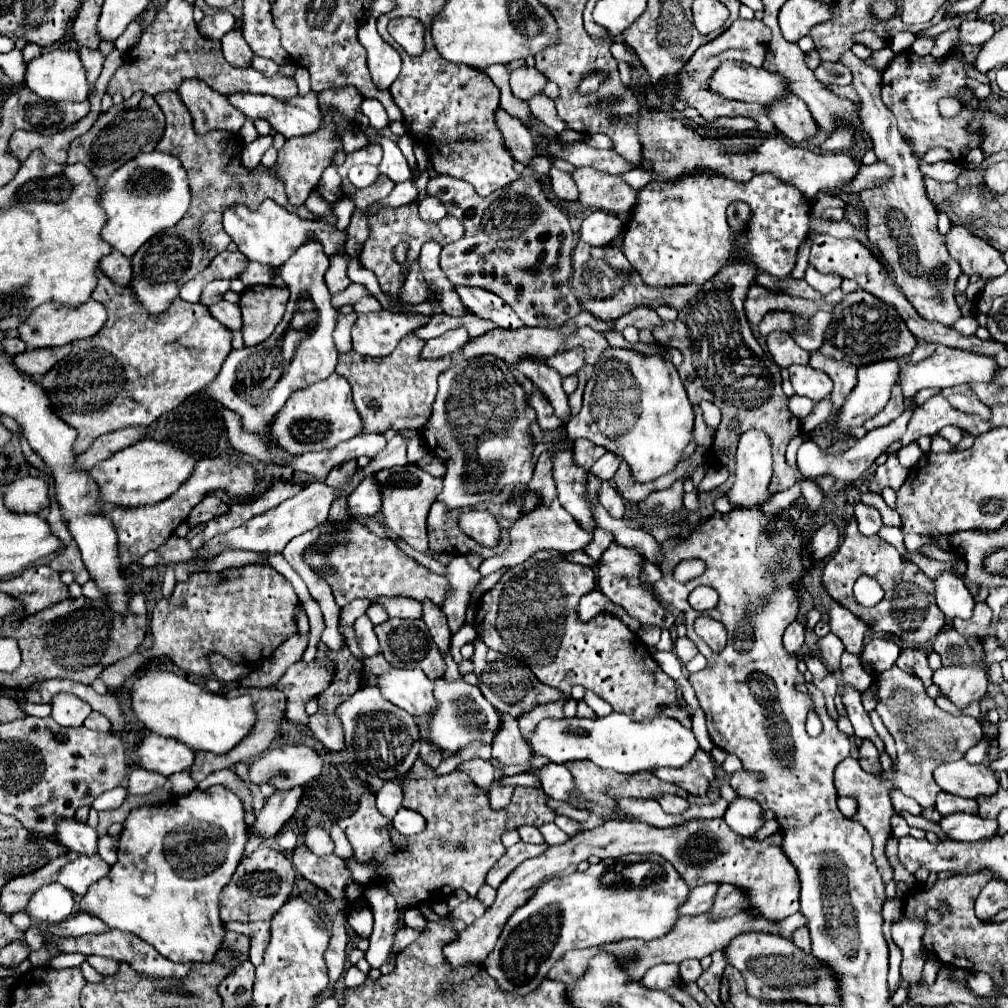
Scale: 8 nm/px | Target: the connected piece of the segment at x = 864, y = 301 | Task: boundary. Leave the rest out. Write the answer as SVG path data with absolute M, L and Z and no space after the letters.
M865 290L847 294L845 300L833 308L833 322L827 330L827 338L831 340L825 342L825 354L835 360L849 360L855 366L865 366L883 358L903 358L917 346L915 336L897 316L897 310L889 308L889 304L883 304Z

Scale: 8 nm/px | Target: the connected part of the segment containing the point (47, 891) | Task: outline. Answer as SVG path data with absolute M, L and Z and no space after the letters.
M53 882L49 886L39 888L31 896L31 900L27 904L27 914L33 920L47 922L47 924L57 924L73 912L73 904L75 904L73 894L67 888L63 888L61 884Z

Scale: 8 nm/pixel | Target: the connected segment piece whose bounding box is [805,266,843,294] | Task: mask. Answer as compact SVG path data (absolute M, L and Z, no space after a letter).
M807 266L807 272L805 272L805 282L809 282L815 290L819 290L821 294L829 294L833 290L837 290L843 282L841 276L837 274L821 274L817 272L813 266Z

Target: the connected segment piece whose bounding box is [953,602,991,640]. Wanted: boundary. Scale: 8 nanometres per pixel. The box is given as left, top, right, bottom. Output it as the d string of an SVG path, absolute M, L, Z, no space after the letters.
M979 602L975 606L973 618L969 618L969 620L953 620L953 626L961 636L973 636L977 640L987 638L989 624L991 624L991 610L989 610L989 606L985 602Z

